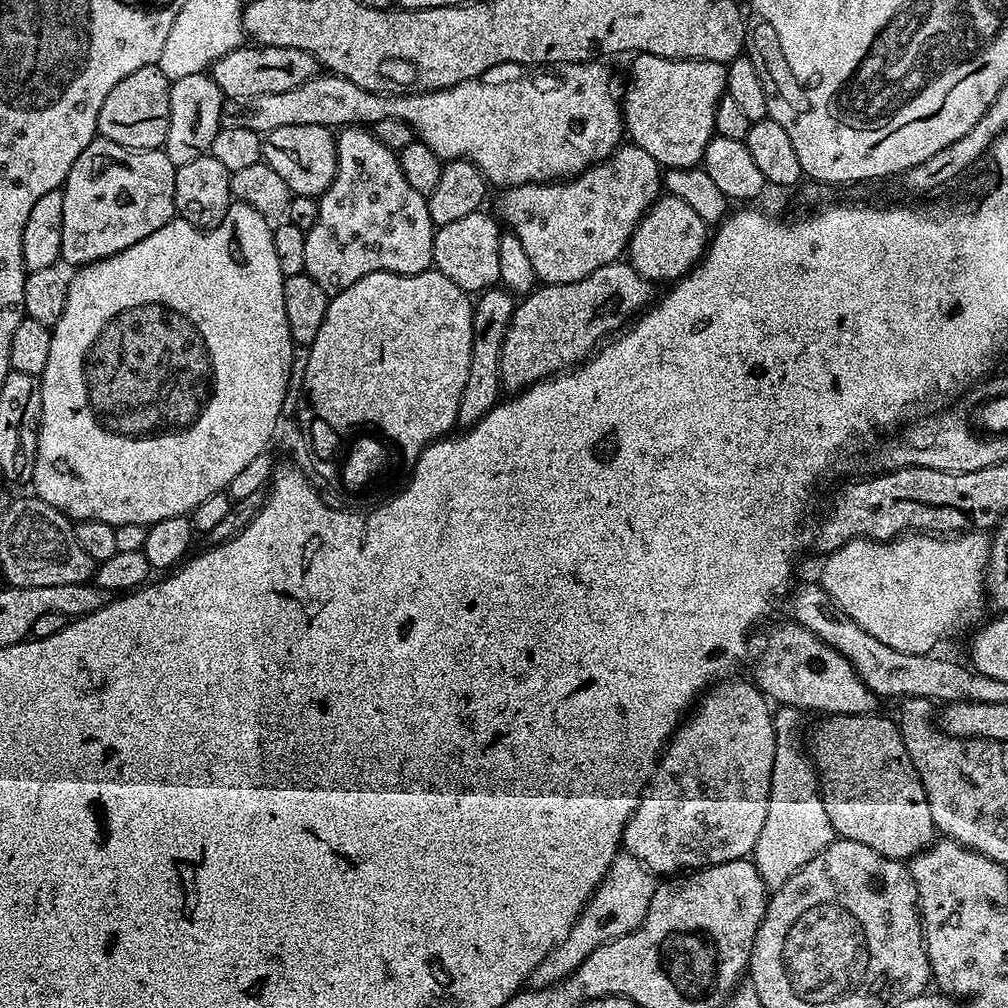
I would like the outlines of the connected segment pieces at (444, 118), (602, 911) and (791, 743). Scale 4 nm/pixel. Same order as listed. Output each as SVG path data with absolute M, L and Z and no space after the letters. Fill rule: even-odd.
M581 62L578 64L565 64L559 70L528 70L525 76L512 76L509 80L504 80L505 69L503 67L491 68L483 76L478 76L474 80L463 80L449 88L443 88L437 92L410 92L407 94L385 94L383 92L371 92L362 86L354 86L344 76L334 76L331 74L317 74L310 78L308 82L302 82L302 86L294 86L294 90L282 90L282 94L250 94L250 98L225 99L224 115L222 117L223 127L242 126L246 130L254 130L261 134L267 134L278 130L278 126L322 126L339 130L345 126L371 126L382 122L382 118L398 118L411 126L415 139L419 143L430 146L434 154L441 162L449 160L468 160L476 165L476 169L484 175L484 179L489 185L515 186L517 184L543 184L545 182L555 182L565 178L571 178L585 172L594 164L601 164L608 159L622 143L622 108L618 103L618 96L612 93L612 80L608 77L608 72L600 62Z
M621 851L614 858L604 881L598 885L596 893L584 907L566 938L532 971L531 983L536 986L560 983L574 970L578 970L584 959L594 950L598 950L598 946L640 927L646 918L646 910L650 910L650 898L654 898L657 883L657 877L642 862L638 862L638 858Z
M780 706L772 717L776 753L770 782L770 806L766 826L762 826L762 834L758 834L758 842L751 855L765 888L769 890L781 888L789 878L798 874L798 870L802 870L802 866L806 866L806 862L810 862L810 858L826 850L834 839L830 818L826 818L826 806L820 797L816 769L802 751L800 716L797 709ZM787 860L788 864L784 864Z

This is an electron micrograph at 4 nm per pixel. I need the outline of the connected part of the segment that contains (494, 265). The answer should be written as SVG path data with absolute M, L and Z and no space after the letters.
M484 210L471 212L466 214L466 218L441 224L434 231L432 263L435 271L450 278L454 286L469 294L479 294L485 288L500 284L498 250L502 228L495 215L487 216L486 213Z

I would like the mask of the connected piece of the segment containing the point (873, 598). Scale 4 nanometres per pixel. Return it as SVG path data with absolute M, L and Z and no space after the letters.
M969 530L959 534L905 534L897 536L895 540L869 540L861 538L846 542L838 551L827 553L824 569L818 576L818 583L828 591L828 597L832 603L836 605L839 611L846 613L854 622L858 622L858 626L862 626L862 630L866 630L866 634L870 634L874 638L878 638L878 642L886 642L886 646L890 646L894 650L902 650L906 654L928 654L933 651L932 648L947 632L952 632L956 628L956 623L963 616L968 616L983 601L986 596L986 573L988 571L988 555L992 552L992 541L983 531Z

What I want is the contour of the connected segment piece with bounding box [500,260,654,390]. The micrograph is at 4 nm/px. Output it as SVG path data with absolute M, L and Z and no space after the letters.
M619 260L598 267L578 282L544 284L519 301L502 342L500 382L505 389L523 390L540 380L579 365L610 335L644 310L654 298L653 283Z

